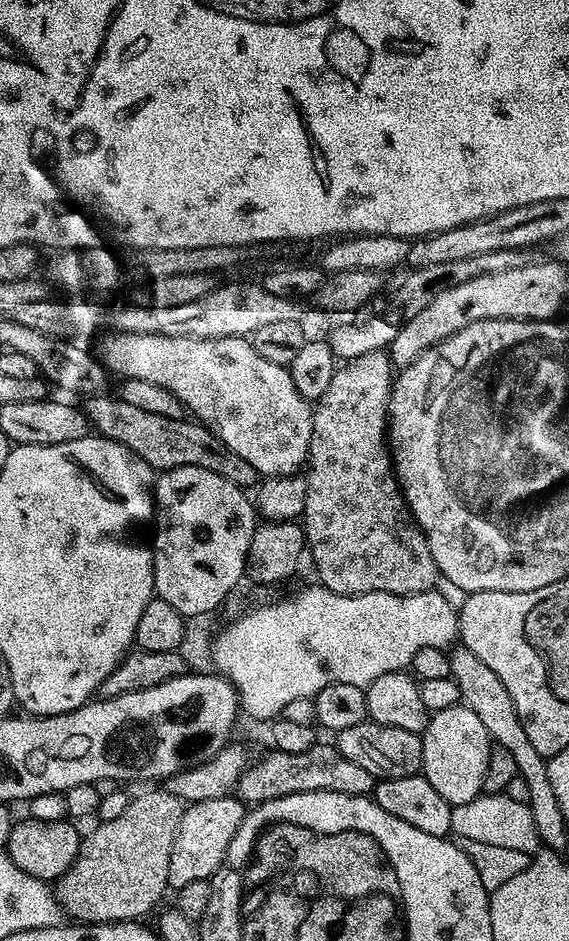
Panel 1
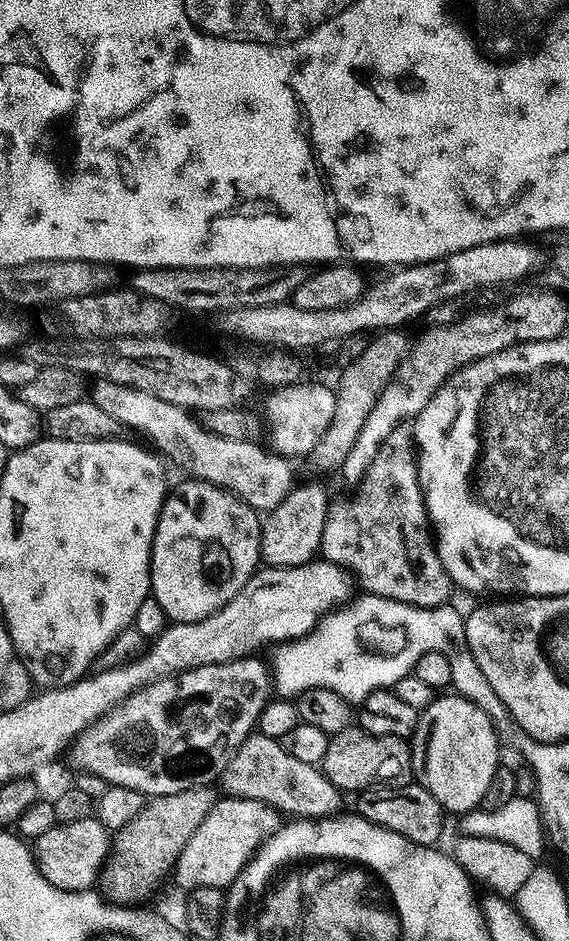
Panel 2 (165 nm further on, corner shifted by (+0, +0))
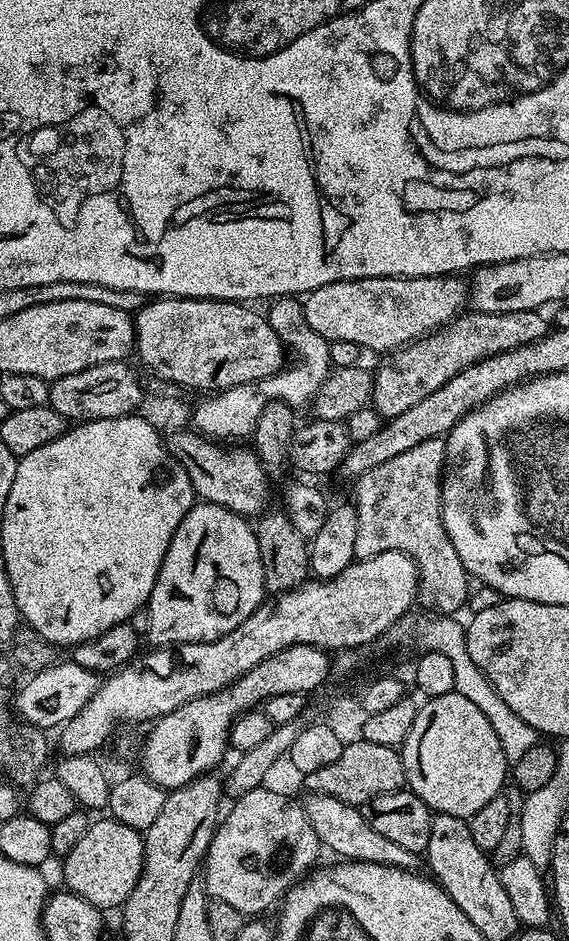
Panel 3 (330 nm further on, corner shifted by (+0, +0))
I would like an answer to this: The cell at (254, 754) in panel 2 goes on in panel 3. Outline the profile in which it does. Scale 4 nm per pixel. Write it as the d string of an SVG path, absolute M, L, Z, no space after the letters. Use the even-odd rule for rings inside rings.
M313 792L305 797L303 797L302 803L306 818L310 818L310 826L314 826L314 832L320 839L321 845L325 849L333 848L340 855L337 857L348 862L353 860L378 862L382 866L394 866L409 870L421 867L421 853L406 850L403 846L397 846L394 842L390 842L390 838L378 834L378 830L374 830L374 826L370 826L367 815L357 805L347 804L338 798L330 798L321 792Z

